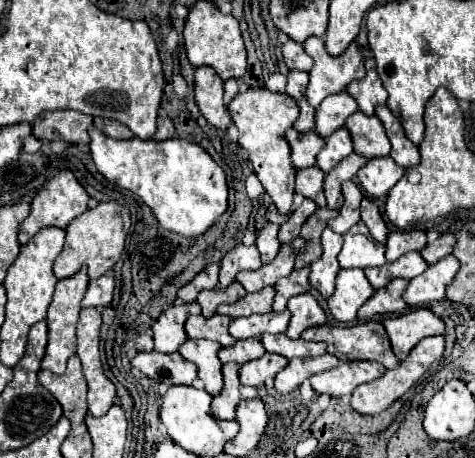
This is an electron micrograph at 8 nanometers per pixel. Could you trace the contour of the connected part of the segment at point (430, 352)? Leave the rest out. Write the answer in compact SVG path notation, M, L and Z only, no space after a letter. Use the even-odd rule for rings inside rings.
M432 336L432 338L420 340L414 346L414 352L410 352L410 356L406 360L402 360L398 364L398 368L386 370L378 380L372 380L372 382L366 382L366 384L358 386L350 396L352 408L360 414L380 414L380 412L384 412L390 404L394 404L426 372L426 368L432 362L436 362L442 356L442 352L444 352L444 336Z

